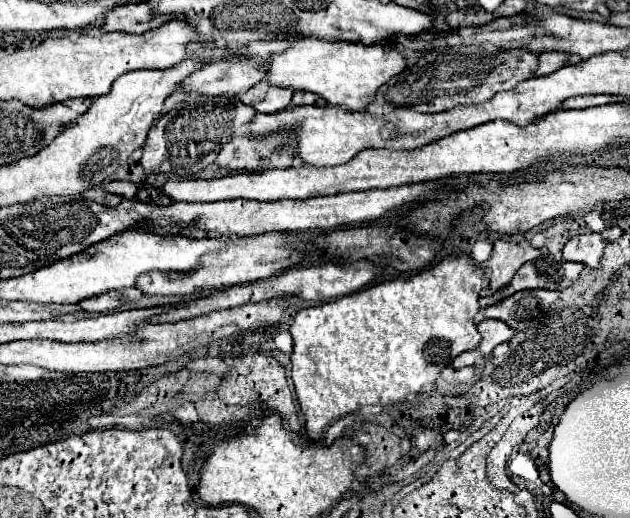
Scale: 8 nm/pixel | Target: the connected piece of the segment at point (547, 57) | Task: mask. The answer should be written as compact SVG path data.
M543 52L539 54L539 68L535 70L535 76L545 76L551 74L567 64L575 64L581 62L581 58L577 54L567 54L567 52Z

